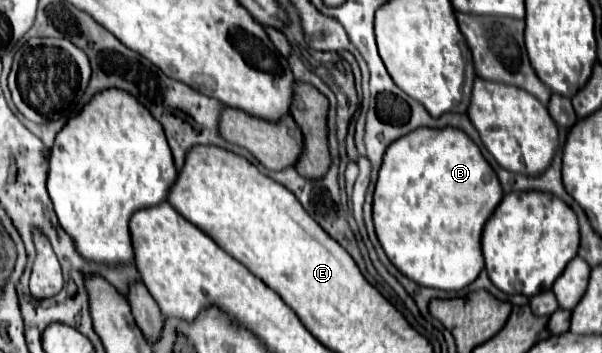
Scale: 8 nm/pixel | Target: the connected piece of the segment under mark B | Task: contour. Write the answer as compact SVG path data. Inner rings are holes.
M420 127L396 139L396 143L392 143L392 147L388 147L384 155L384 163L380 167L374 191L376 235L388 259L406 277L424 287L458 291L470 285L484 269L480 235L486 219L492 215L500 199L502 187L494 169L482 157L478 145L462 129Z

